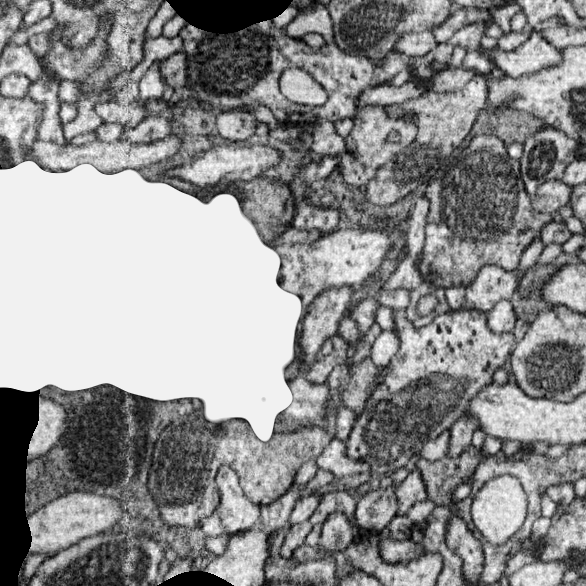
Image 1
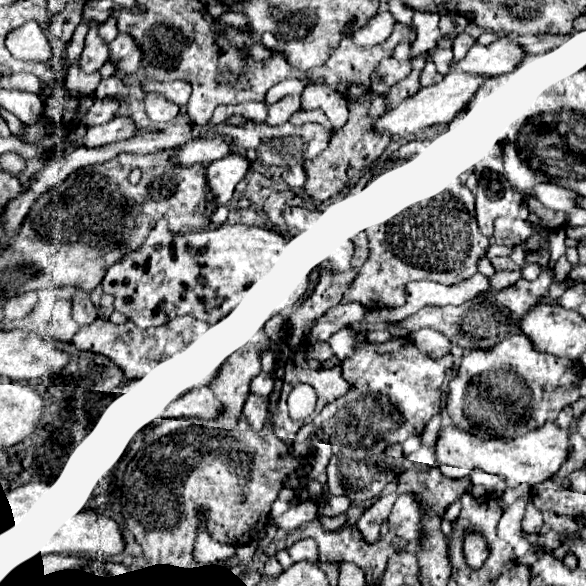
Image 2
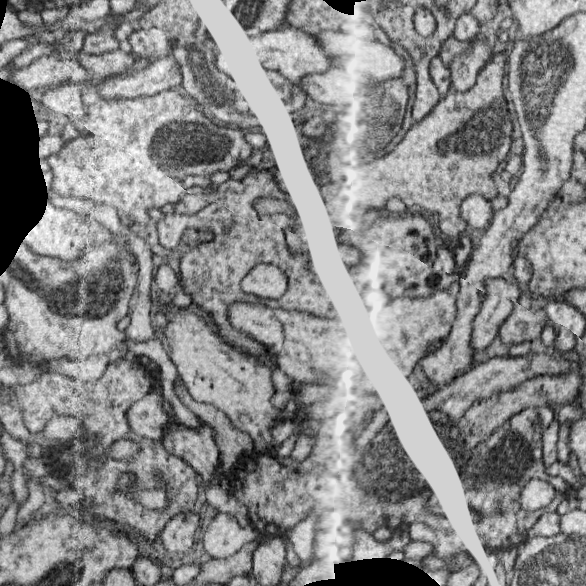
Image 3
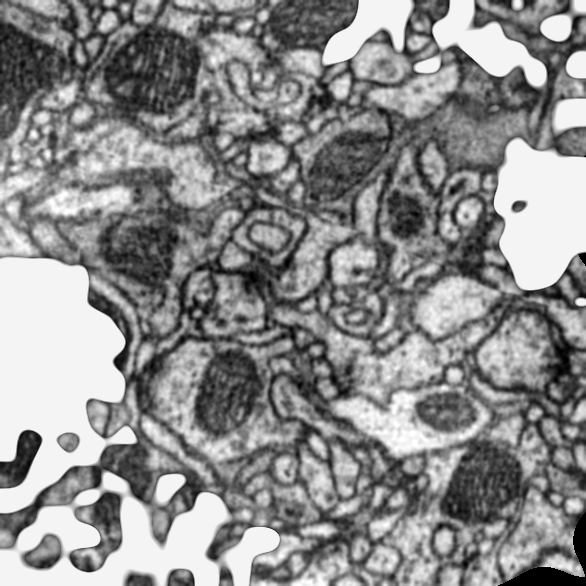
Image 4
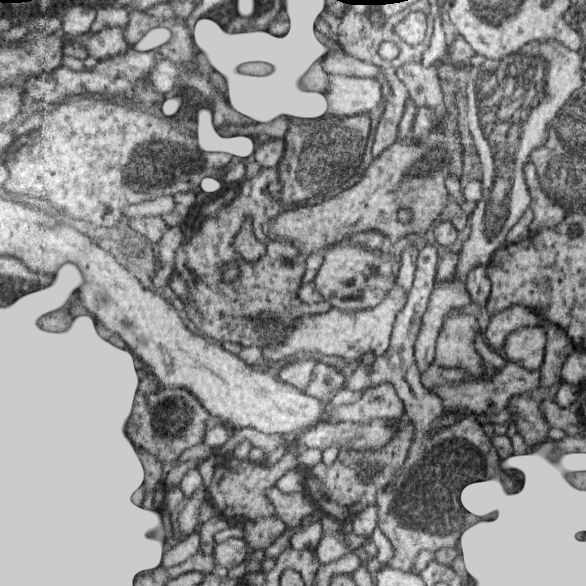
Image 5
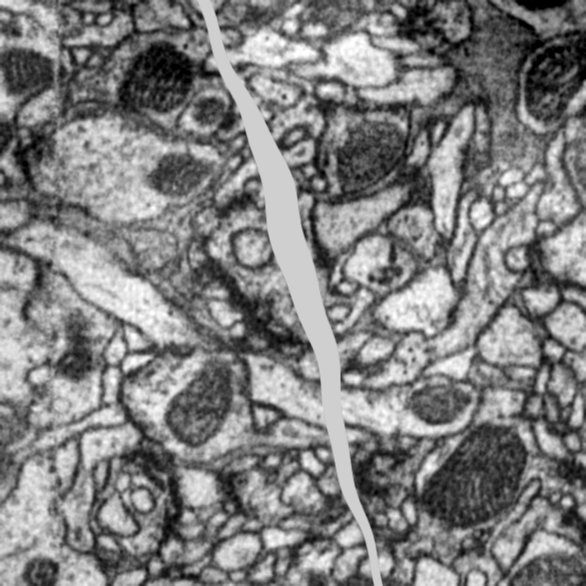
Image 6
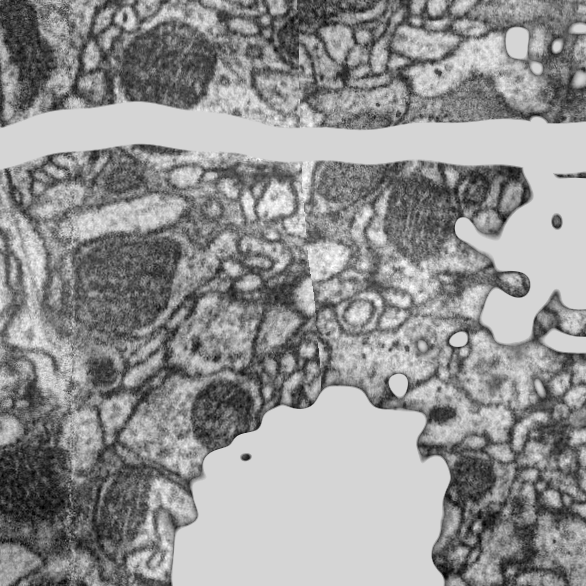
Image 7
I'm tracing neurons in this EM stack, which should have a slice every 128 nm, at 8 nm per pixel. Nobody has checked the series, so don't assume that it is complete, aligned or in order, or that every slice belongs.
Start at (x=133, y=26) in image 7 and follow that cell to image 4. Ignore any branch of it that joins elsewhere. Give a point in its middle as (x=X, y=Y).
(x=111, y=20)

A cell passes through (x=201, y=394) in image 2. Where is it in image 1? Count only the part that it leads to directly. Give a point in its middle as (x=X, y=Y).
(x=303, y=402)

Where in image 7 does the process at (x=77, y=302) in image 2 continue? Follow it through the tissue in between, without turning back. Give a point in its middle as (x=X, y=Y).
(x=117, y=407)

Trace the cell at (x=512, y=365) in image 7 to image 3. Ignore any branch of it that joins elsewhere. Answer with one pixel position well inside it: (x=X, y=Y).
(x=527, y=324)

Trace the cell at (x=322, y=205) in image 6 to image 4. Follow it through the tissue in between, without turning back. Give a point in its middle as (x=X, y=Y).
(x=306, y=271)

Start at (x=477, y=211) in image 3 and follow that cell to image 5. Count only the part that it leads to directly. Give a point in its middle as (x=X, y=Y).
(x=446, y=234)

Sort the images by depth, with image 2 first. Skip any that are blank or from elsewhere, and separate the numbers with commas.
2, 1, 7, 4, 6, 5, 3

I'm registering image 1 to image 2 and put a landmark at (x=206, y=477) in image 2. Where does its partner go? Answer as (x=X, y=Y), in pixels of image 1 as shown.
(x=232, y=452)

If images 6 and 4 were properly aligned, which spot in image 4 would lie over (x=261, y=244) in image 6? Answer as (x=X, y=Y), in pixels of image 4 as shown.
(x=286, y=242)

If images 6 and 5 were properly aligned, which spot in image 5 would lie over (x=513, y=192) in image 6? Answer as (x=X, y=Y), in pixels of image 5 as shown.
(x=481, y=204)

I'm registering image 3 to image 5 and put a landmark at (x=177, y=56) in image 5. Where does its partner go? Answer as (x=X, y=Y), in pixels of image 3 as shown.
(x=198, y=49)

